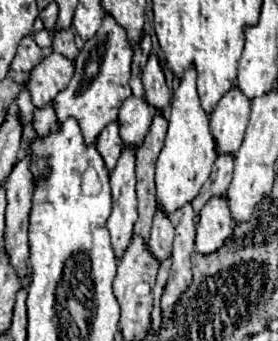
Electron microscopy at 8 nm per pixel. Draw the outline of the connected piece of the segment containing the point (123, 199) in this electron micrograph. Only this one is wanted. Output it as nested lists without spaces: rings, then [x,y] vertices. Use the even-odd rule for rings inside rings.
[[[125,148],[121,158],[111,172],[111,190],[113,190],[113,212],[107,220],[111,232],[111,244],[117,258],[129,246],[133,238],[133,224],[137,222],[137,198],[135,198],[135,152]]]

